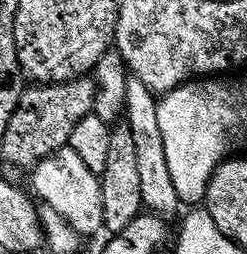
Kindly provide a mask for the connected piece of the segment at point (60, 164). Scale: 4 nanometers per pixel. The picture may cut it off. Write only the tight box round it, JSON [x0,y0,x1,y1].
[29,147,103,235]

